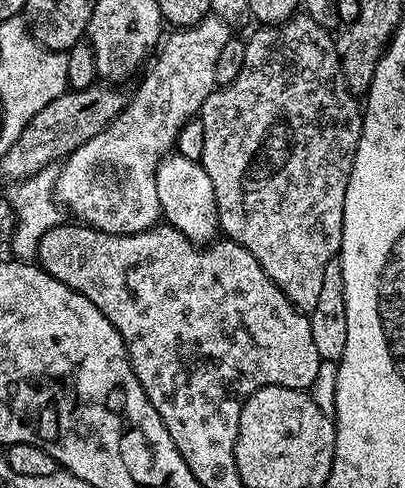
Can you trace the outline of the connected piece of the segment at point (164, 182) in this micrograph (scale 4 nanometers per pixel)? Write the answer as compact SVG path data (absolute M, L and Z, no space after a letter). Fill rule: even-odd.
M173 152L161 159L157 166L156 184L158 204L164 221L174 226L187 240L198 244L208 244L218 237L217 201L211 176L201 167L200 162L192 162L182 154Z

